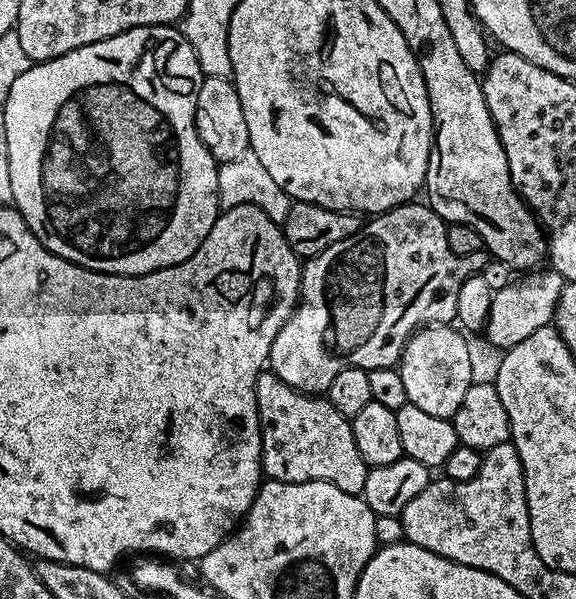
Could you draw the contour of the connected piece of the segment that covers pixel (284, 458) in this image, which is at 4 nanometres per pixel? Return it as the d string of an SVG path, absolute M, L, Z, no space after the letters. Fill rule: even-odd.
M264 371L256 379L256 411L260 419L262 471L269 480L284 483L323 481L332 483L332 487L340 487L340 491L359 495L364 491L364 479L368 479L370 469L356 448L351 418L340 415L325 396L302 393L299 389L288 387L288 383L274 373Z

